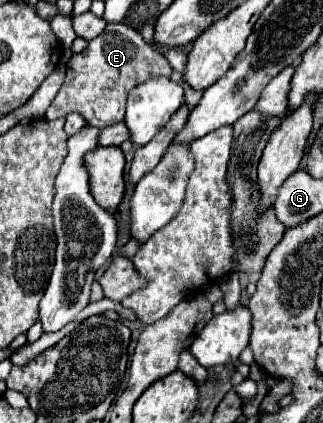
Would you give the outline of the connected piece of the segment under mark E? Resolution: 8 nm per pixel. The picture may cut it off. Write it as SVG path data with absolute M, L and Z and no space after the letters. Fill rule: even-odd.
M109 23L95 39L89 41L87 49L79 55L73 55L67 63L67 77L53 99L51 107L47 109L47 119L59 119L73 111L81 113L89 125L107 127L123 121L125 115L125 97L127 91L151 77L171 75L169 61L153 51L145 41L143 35L125 23Z

